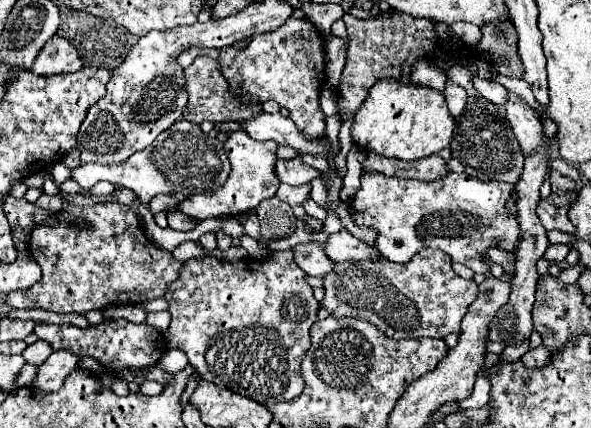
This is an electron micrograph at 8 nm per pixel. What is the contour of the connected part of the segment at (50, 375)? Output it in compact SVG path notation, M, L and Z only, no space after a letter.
M69 349L53 351L49 355L49 359L43 365L39 365L37 379L33 381L33 385L37 389L57 391L61 387L61 383L65 381L65 377L71 373L71 369L77 367L77 361L79 361L79 357L75 353L71 353Z

